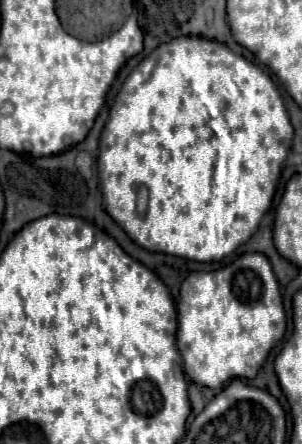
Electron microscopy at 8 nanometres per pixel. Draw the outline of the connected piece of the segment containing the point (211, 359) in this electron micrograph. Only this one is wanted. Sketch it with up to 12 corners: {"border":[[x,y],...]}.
{"border":[[245,253],[181,285],[177,347],[209,389],[255,379],[285,311]]}

